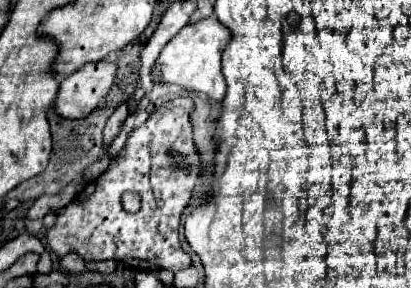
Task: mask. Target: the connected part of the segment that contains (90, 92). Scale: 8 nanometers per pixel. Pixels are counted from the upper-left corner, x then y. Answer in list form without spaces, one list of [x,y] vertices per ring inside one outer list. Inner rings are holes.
[[[114,62],[86,64],[60,82],[54,112],[62,118],[86,118],[108,94],[116,78]]]

